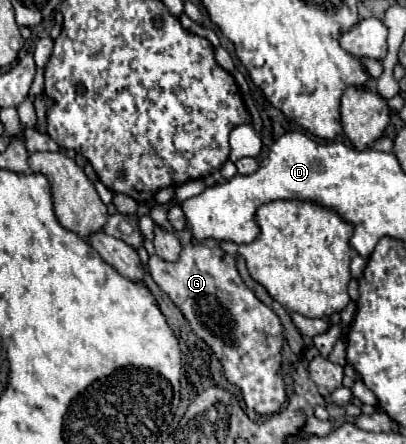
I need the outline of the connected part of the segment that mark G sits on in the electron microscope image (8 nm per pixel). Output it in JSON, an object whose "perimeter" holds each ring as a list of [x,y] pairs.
{"perimeter":[[[201,243],[187,245],[177,263],[167,263],[161,257],[151,255],[149,273],[189,321],[193,333],[211,347],[223,365],[227,381],[241,389],[245,405],[257,415],[277,413],[287,401],[287,387],[281,377],[283,325],[243,283],[235,257],[221,247],[209,249]]]}

